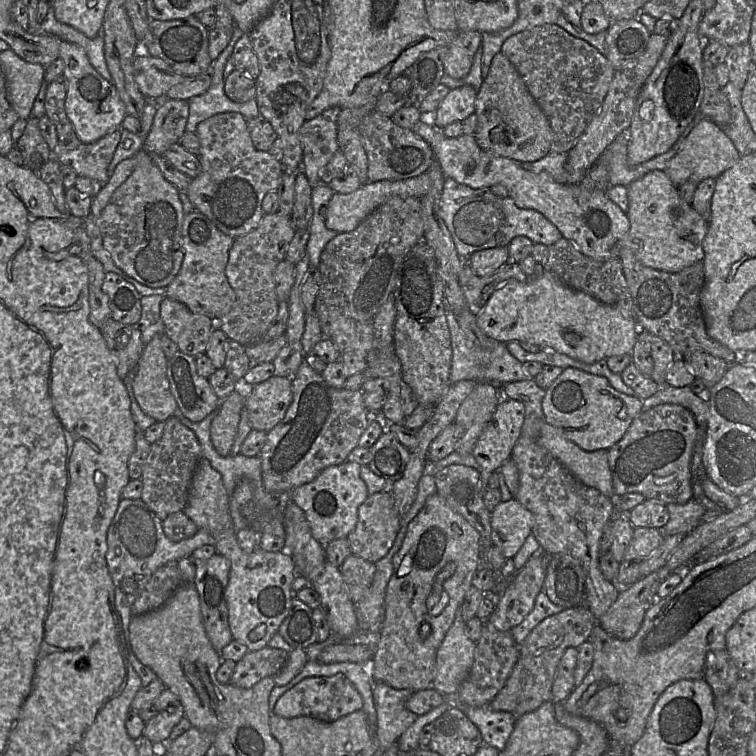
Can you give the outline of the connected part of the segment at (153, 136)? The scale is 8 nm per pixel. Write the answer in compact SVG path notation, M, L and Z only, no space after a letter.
M162 100L157 105L157 111L142 150L150 155L163 155L171 145L179 143L186 132L188 114L187 100Z

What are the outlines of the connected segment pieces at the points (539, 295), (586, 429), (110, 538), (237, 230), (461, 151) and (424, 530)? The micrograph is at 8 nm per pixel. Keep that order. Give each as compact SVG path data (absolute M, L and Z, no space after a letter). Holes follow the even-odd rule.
M546 270L541 277L530 278L528 282L509 279L502 283L491 294L476 318L481 330L496 341L502 343L527 341L538 345L541 349L552 349L588 364L615 355L631 354L639 330L635 319L626 318L616 307L601 303L584 292L572 289Z
M569 367L546 390L542 409L548 424L559 429L581 449L592 452L608 450L617 443L642 412L642 402L637 396L629 396L613 388L604 376Z
M120 499L107 530L106 562L113 580L115 606L126 641L132 619L131 606L152 574L168 562L188 558L197 548L204 545L214 546L214 543L215 539L207 530L199 530L192 538L172 542L163 531L162 520L142 499Z
M238 112L215 114L200 122L195 133L200 142L201 172L191 179L185 191L190 202L219 231L233 239L251 232L264 216L263 198L280 185L284 168L279 157L254 147L247 119Z
M421 115L413 131L429 143L446 177L473 189L501 184L519 208L541 213L584 255L598 261L619 257L630 222L626 213L608 198L606 191L584 188L580 183L560 184L547 172L528 171L517 161L480 148L474 134L448 138L442 129L431 124L431 118L431 115Z
M437 493L428 497L424 507L409 523L403 544L393 557L393 575L385 597L384 621L370 662L370 676L374 681L385 683L398 690L409 689L414 692L431 687L436 673L437 650L452 626L465 595L479 571L479 545L479 532L462 515L453 510L444 498ZM404 558L411 559L411 568L406 577L399 577L398 570ZM449 562L456 565L455 571L443 582L438 604L429 610L426 602L432 594L435 578Z

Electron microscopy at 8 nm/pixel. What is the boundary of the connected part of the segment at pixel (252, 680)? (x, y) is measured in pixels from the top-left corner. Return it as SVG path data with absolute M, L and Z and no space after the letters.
M266 646L257 651L248 651L236 663L230 684L251 688L261 679L274 677L288 660L289 653L279 648Z

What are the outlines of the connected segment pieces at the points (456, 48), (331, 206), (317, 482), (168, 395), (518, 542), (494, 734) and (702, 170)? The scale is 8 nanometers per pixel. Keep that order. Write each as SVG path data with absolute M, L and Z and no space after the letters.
M458 31L448 46L443 65L444 71L453 79L462 79L469 73L476 51L482 44L482 33Z
M427 172L419 176L404 180L381 180L366 182L357 190L349 194L334 193L328 203L328 212L325 217L325 226L338 233L351 232L370 215L378 206L394 196L417 197L421 199L430 188L430 177Z
M345 461L323 469L313 481L293 489L289 496L305 513L313 537L325 548L333 540L348 538L356 527L359 506L369 493L361 479L361 466Z
M155 335L144 346L136 366L133 382L134 396L148 416L165 422L177 412L167 376L167 358L161 348L161 335Z
M512 498L507 502L500 502L491 513L492 544L501 550L506 559L514 558L532 533L533 526L533 514L518 500Z
M457 692L451 695L443 695L452 705L460 708L479 729L483 744L503 751L512 734L517 718L512 712L496 711L491 704L481 707L462 705L457 699Z
M702 119L691 130L676 155L668 163L665 173L675 187L686 181L699 183L706 178L716 179L735 165L741 154L723 130L709 119Z

